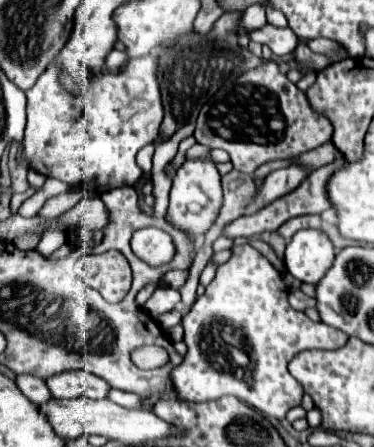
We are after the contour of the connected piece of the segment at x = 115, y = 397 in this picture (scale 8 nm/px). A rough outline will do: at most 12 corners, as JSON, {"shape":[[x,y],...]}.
{"shape":[[120,390],[110,392],[110,400],[126,408],[140,408],[140,398]]}

